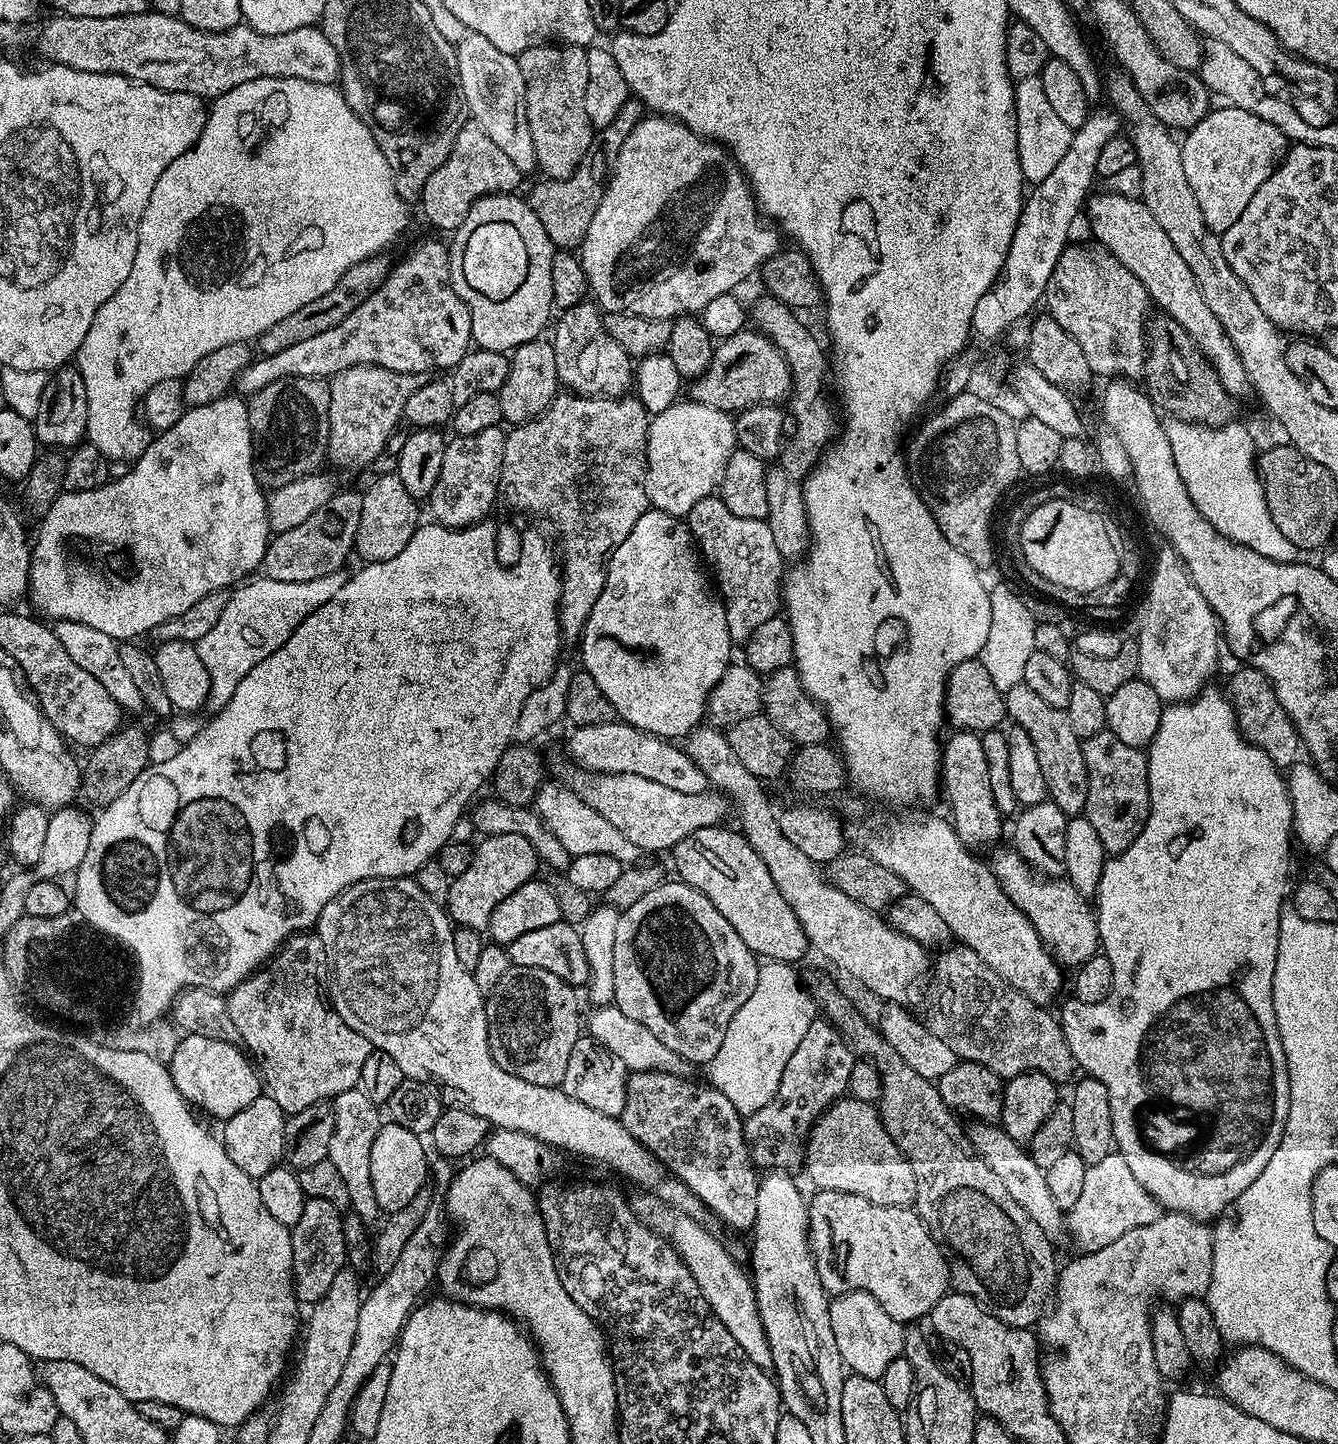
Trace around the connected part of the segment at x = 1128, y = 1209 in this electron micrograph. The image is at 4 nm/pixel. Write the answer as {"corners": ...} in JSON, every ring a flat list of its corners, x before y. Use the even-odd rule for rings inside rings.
{"corners":[[1113,1150,1102,1162,1094,1162,1086,1170,1082,1195,1078,1202,1066,1213,1066,1232,1074,1243,1080,1247,1081,1253,1097,1252,1102,1246,1110,1246,1114,1238,1122,1238,1126,1230,1134,1230,1138,1226,1150,1226,1162,1215,1160,1204,1134,1178,1130,1166,1126,1166,1126,1158]]}

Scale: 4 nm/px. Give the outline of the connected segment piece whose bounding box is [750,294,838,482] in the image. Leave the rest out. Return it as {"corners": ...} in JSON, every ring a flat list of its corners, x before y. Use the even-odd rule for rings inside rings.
{"corners":[[761,294,761,296,758,297,756,300,756,305,754,305,753,308,750,308,750,316,751,319,752,316,754,319,756,319,756,324,754,324,755,331,761,332,763,336,769,336,772,339,772,341,774,342,774,346,778,346,778,350,781,352,781,354,784,355,784,357,786,358,786,362,788,363,788,365,790,366,790,370,792,371,792,391,790,393,790,401,792,400,792,416,794,419,796,419,796,429,794,429,793,432,791,429,790,435,787,437,786,443,778,457,778,460,784,468,786,474,788,474,790,478,800,482,803,481,804,477,807,476,809,472,811,472,815,464,822,459,825,448,827,448,829,444,833,443,833,441,835,441,838,436,838,412,837,409,834,407,834,400,833,397,830,395,830,392,830,397,828,397,828,392,826,389,824,389,824,379,826,379,827,376,829,379,830,376,830,360,829,357,826,355,826,348,824,356,824,348,822,345,819,344,818,341,816,341,815,334,812,333,811,330,808,329,807,326,804,325,798,317,796,317,799,315,797,315,797,313,793,311,793,309,787,308,787,306,785,306,784,303,778,298,774,298,773,296,769,296,767,294]]}

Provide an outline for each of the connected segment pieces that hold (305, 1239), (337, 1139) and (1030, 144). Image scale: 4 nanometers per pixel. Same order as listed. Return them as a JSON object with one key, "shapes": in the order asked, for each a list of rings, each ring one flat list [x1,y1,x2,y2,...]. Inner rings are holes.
{"shapes":[[[322,1198,305,1199,302,1218,290,1229,292,1233,292,1286,301,1305,311,1306,330,1290,334,1277,346,1267,348,1255,341,1209,322,1202]],[[359,1087,333,1096,330,1101,330,1109,333,1114,334,1128,327,1160,338,1169,338,1174,342,1174,342,1182,346,1182,346,1190,350,1193,350,1202,352,1203,351,1211,365,1222,371,1222,375,1216,381,1215,378,1202,374,1198,374,1182,370,1182,370,1149,374,1146,374,1138,382,1123,381,1109,374,1102,370,1102,370,1098,366,1098,366,1094,362,1094]],[[1039,76,1017,81,1015,89,1016,137,1020,169,1025,181,1035,186,1049,176,1060,159,1066,155,1074,130,1066,126,1066,122,1062,121,1051,107,1051,103,1047,101,1046,90,1043,89]]]}

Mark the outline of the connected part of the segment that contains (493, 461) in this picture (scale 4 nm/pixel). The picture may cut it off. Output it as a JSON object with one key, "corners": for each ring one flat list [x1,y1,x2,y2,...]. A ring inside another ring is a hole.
{"corners":[[497,426,490,430,478,430,478,434,453,435,445,443,438,482,434,482,434,490,426,498,435,523,443,528,468,528,487,517,484,515,498,500,505,435,505,429]]}

